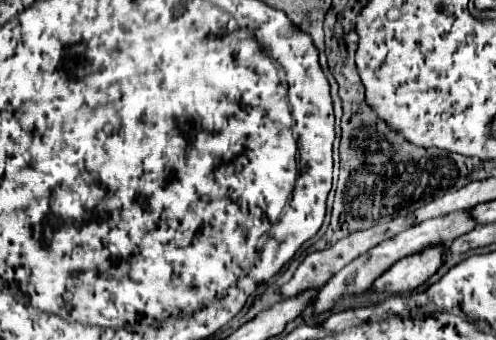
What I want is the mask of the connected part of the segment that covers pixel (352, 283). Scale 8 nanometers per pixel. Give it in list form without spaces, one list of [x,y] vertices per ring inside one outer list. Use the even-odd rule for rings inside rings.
[[[464,211],[464,213],[450,213],[450,215],[444,215],[444,217],[438,217],[438,219],[428,219],[428,221],[422,221],[402,233],[398,233],[394,239],[386,239],[382,243],[378,243],[378,247],[372,247],[370,251],[362,253],[358,259],[350,261],[342,271],[338,271],[322,289],[320,289],[320,295],[316,297],[314,301],[314,313],[320,315],[320,313],[326,313],[330,311],[342,297],[346,295],[358,295],[362,291],[366,291],[376,277],[380,277],[386,269],[390,269],[396,261],[400,261],[402,257],[408,257],[408,255],[414,255],[414,253],[420,253],[422,249],[426,247],[438,247],[438,245],[444,245],[446,243],[452,243],[456,237],[468,233],[470,229],[476,227],[476,221]]]

